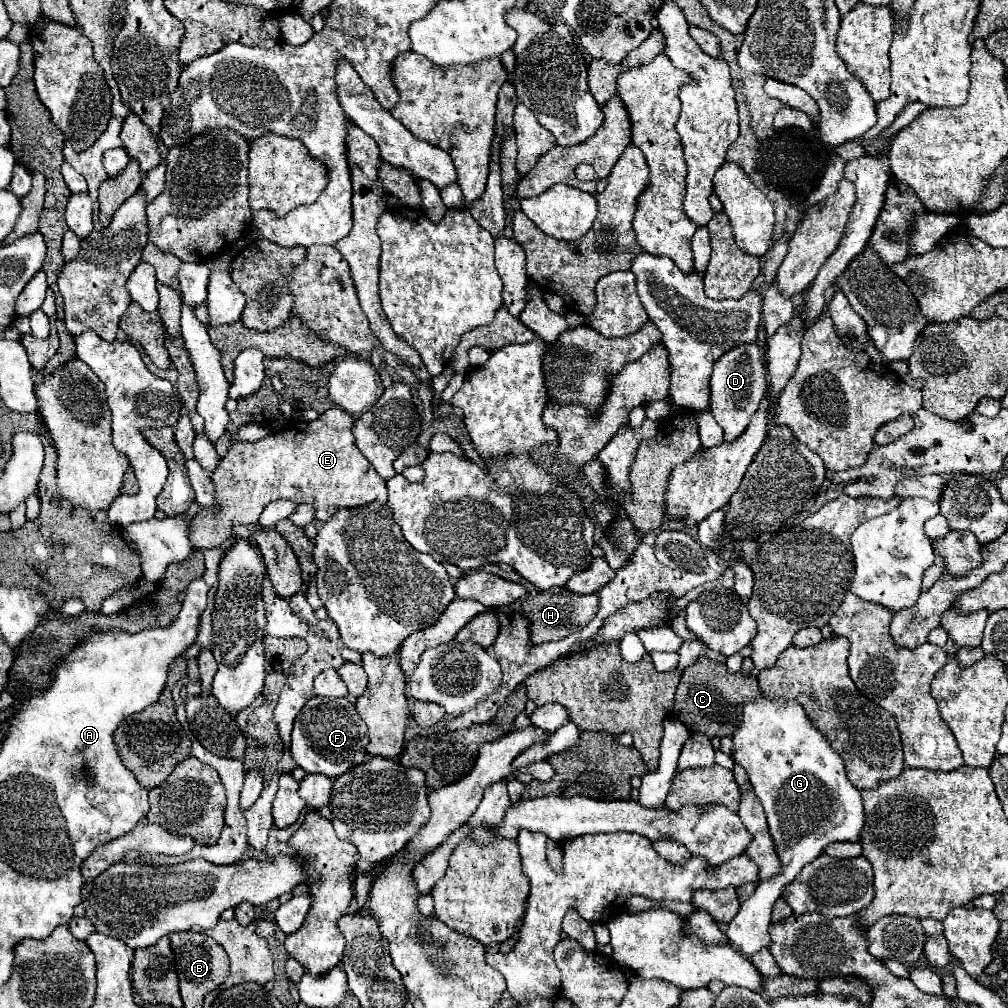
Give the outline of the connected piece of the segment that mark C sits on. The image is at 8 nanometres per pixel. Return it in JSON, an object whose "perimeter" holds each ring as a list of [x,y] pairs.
{"perimeter":[[[700,657],[694,665],[682,671],[676,699],[674,699],[674,713],[680,723],[688,727],[690,733],[704,733],[712,737],[730,737],[736,727],[740,725],[742,707],[746,701],[760,695],[760,687],[756,677],[744,673],[730,673],[726,663],[710,661],[708,657]]]}

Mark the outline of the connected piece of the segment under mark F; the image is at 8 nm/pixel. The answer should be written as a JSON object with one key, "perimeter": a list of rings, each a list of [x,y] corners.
{"perimeter":[[[312,697],[300,709],[294,719],[292,729],[292,757],[306,773],[322,773],[326,777],[340,777],[350,771],[354,765],[364,761],[368,745],[366,723],[354,709],[354,703],[348,697],[330,699],[330,697]]]}

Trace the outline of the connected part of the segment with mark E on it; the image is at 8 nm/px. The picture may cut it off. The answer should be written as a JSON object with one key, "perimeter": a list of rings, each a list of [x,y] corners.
{"perimeter":[[[332,407],[322,413],[316,421],[290,421],[282,431],[276,431],[260,441],[232,441],[226,457],[218,463],[212,481],[216,487],[216,501],[220,511],[202,509],[190,527],[190,539],[196,549],[214,549],[224,545],[232,537],[234,525],[256,525],[264,507],[276,499],[290,499],[294,503],[310,503],[316,509],[318,521],[328,521],[336,509],[362,507],[372,501],[386,503],[386,481],[376,473],[376,469],[358,451],[352,435],[354,419],[340,407]]]}

